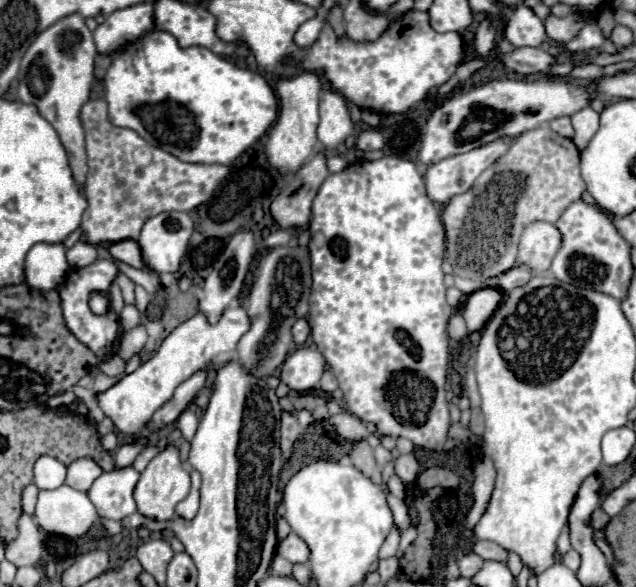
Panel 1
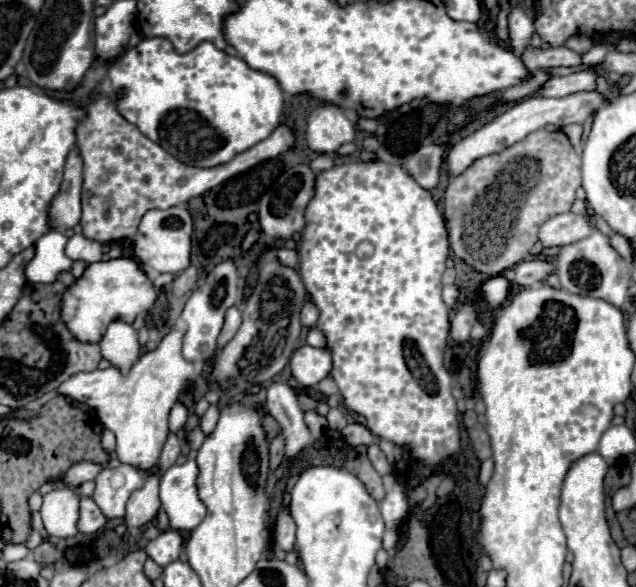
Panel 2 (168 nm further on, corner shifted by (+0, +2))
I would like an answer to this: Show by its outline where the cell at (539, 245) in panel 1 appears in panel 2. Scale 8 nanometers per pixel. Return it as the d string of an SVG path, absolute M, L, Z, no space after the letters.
M566 212L544 222L538 238L542 240L544 248L550 248L550 246L574 244L580 238L588 238L588 234L592 234L592 218Z

